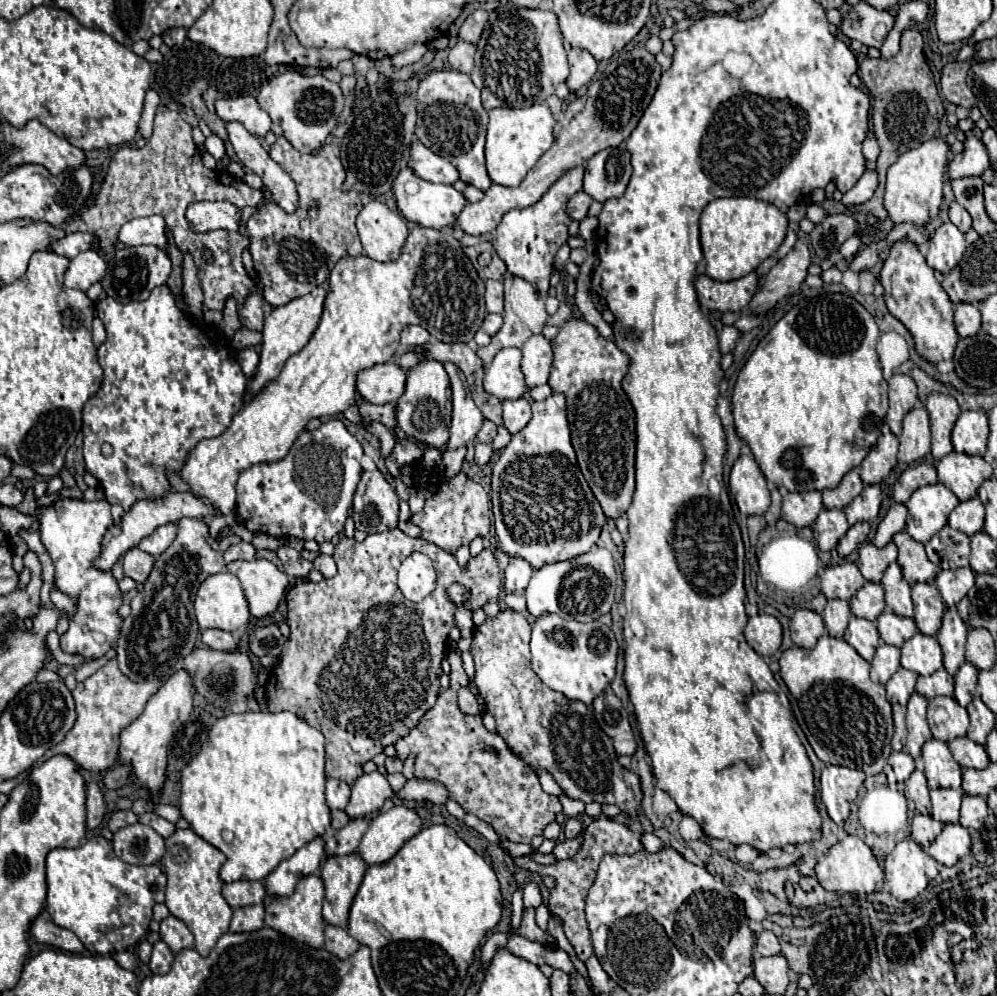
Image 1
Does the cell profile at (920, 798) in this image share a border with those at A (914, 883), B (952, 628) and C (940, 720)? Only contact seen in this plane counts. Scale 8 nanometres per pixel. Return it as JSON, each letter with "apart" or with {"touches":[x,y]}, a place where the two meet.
{"A":"apart","B":"apart","C":"apart"}

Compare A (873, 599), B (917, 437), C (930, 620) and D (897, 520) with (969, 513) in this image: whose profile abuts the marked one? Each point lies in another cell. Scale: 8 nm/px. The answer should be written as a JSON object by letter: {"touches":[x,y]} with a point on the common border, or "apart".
{"A":"apart","B":"apart","C":"apart","D":"apart"}

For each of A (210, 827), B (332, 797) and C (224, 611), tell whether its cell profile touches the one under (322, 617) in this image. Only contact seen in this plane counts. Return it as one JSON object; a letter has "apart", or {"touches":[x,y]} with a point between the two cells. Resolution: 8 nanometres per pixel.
{"A":{"touches":[313,728]},"B":{"touches":[340,779]},"C":"apart"}

